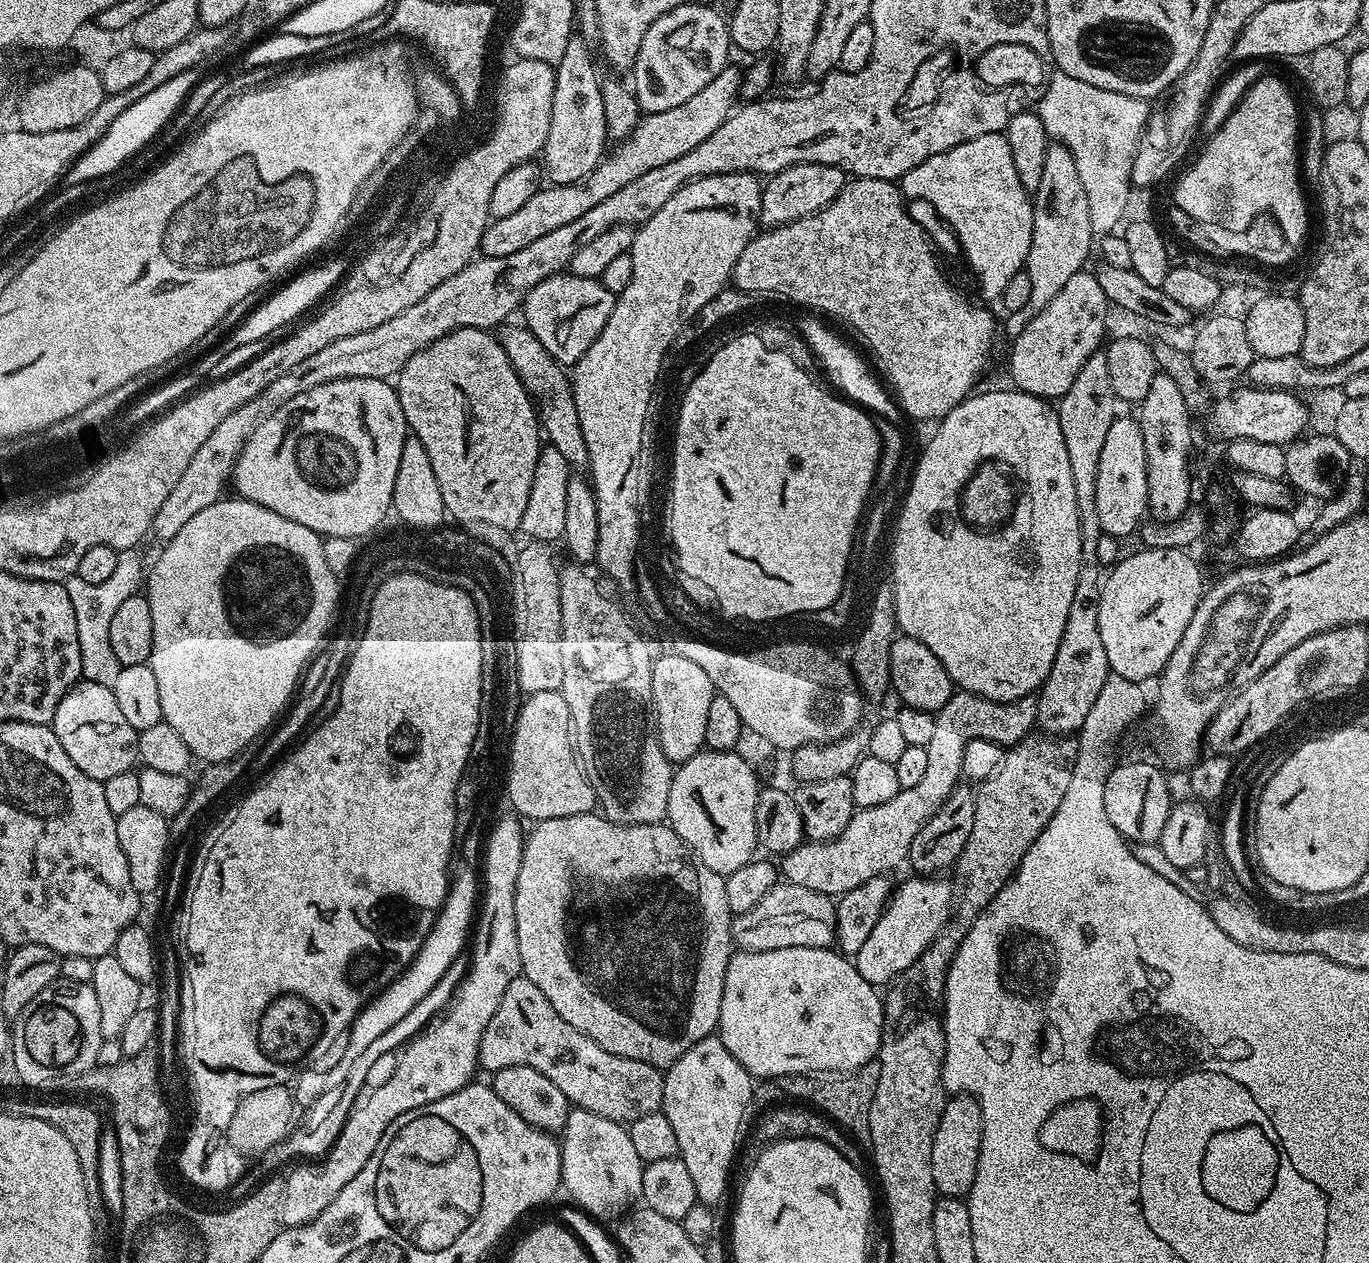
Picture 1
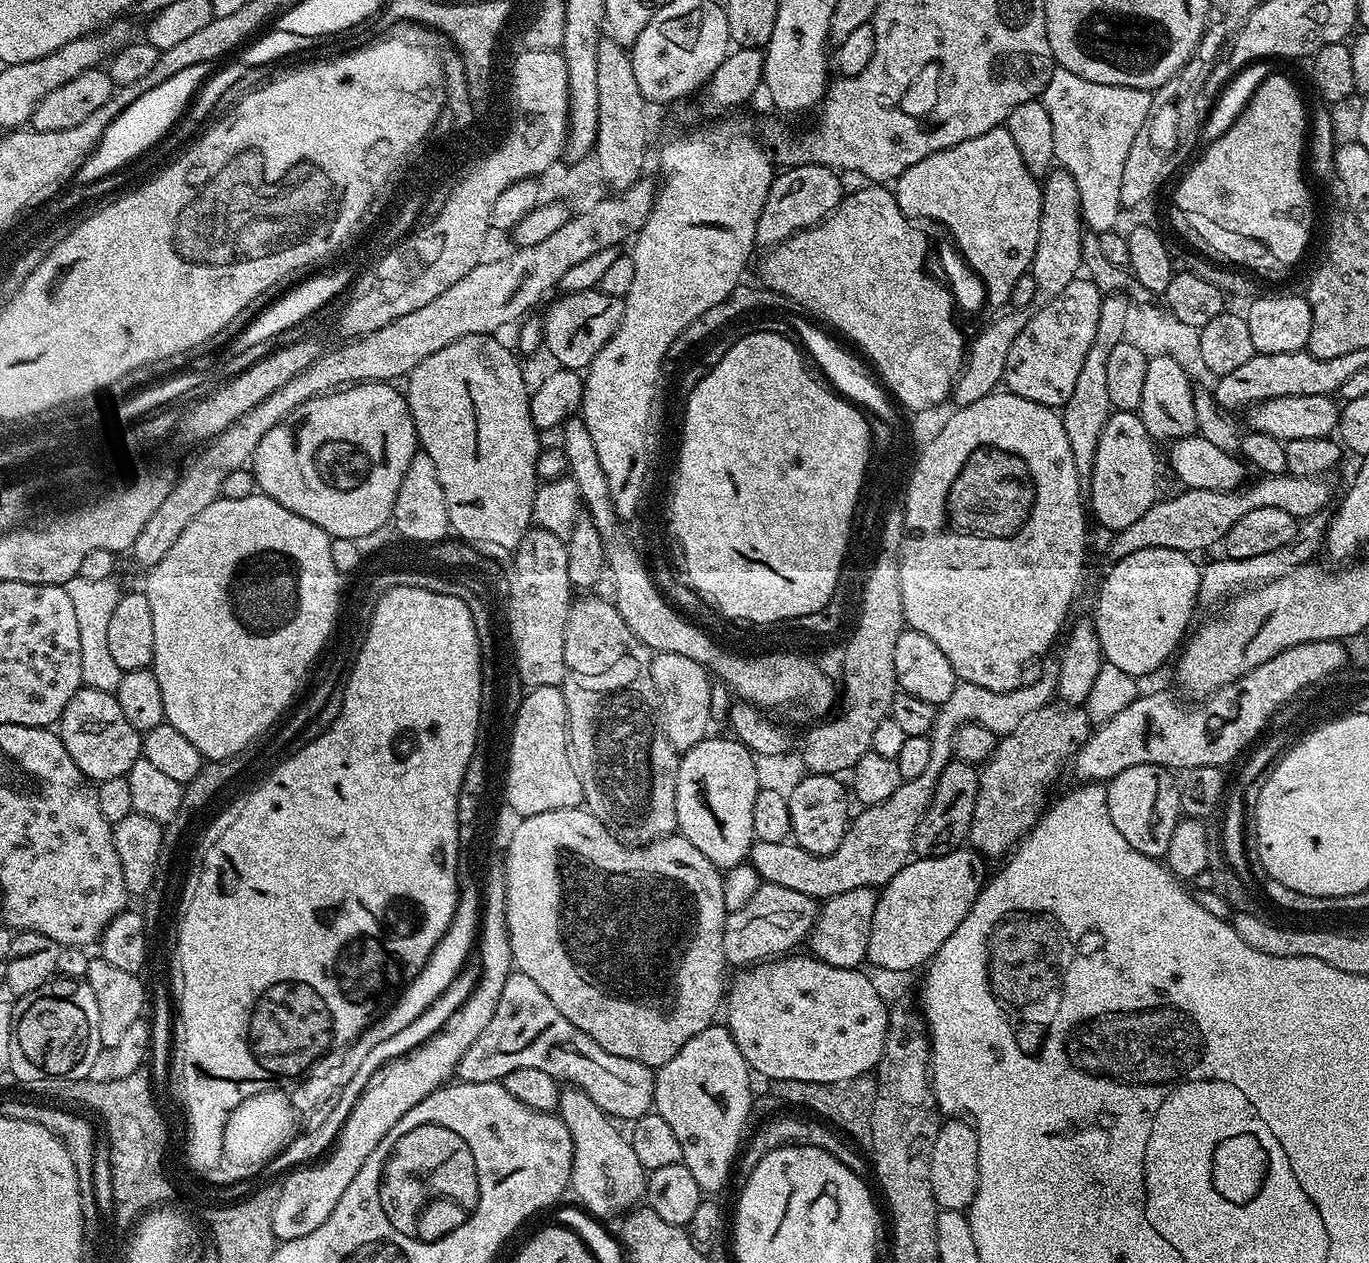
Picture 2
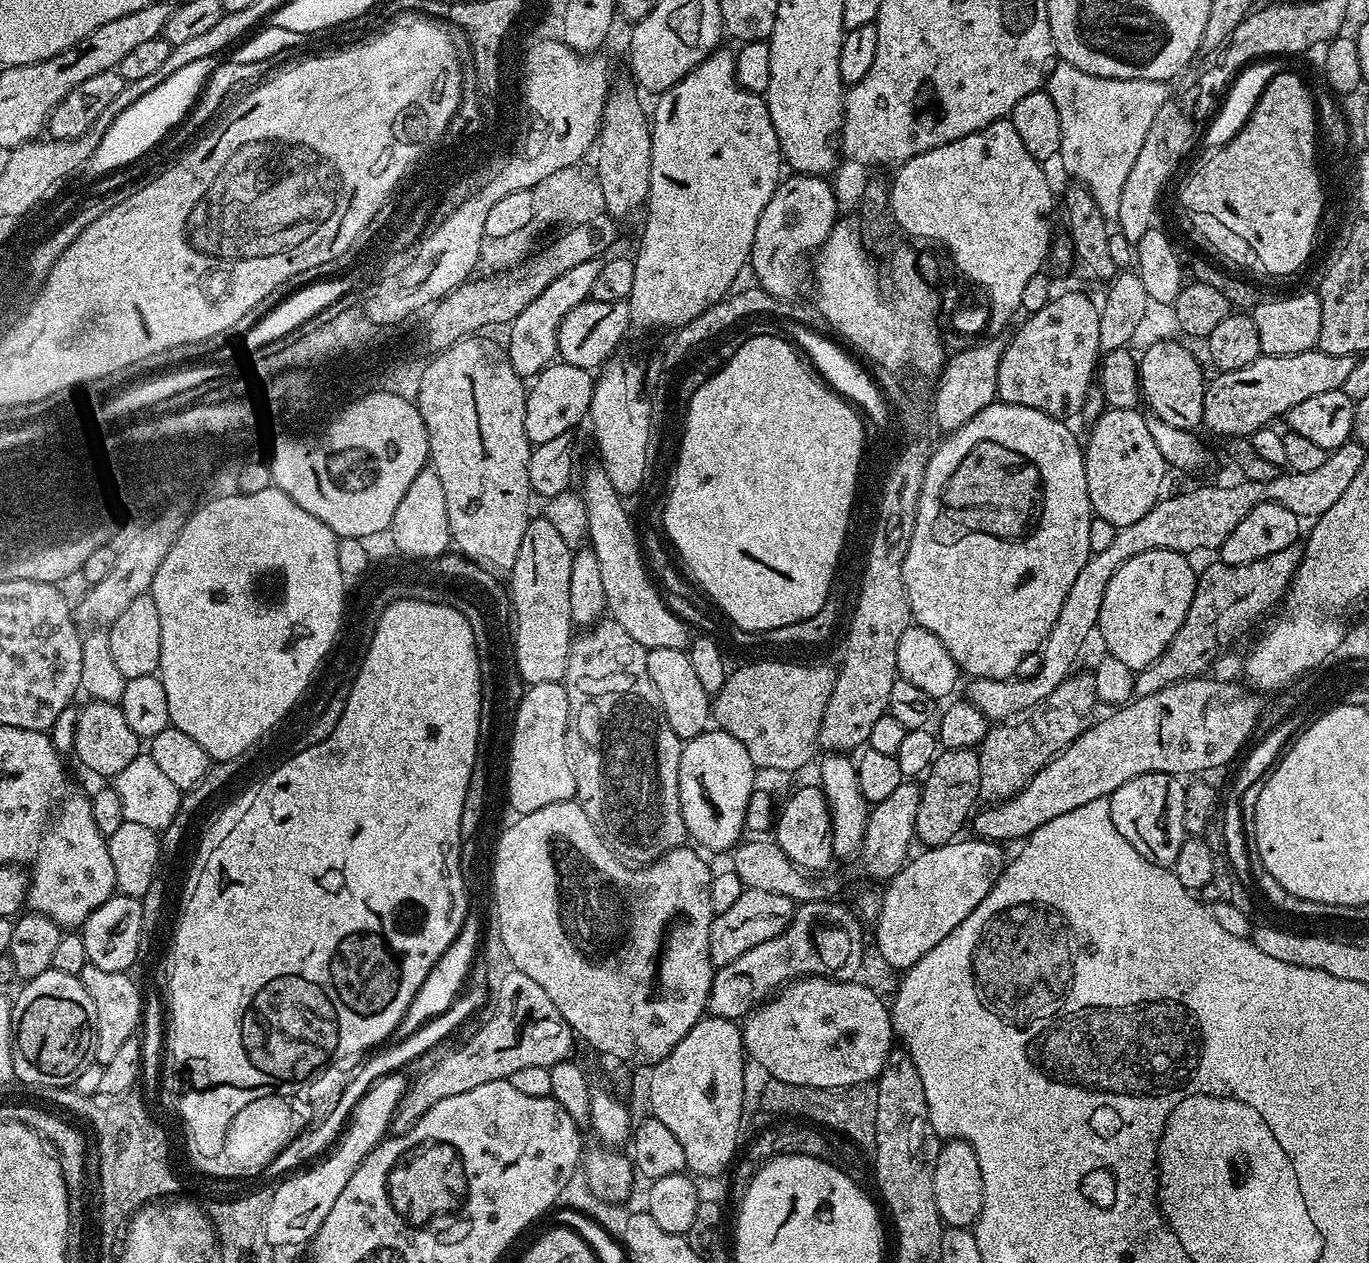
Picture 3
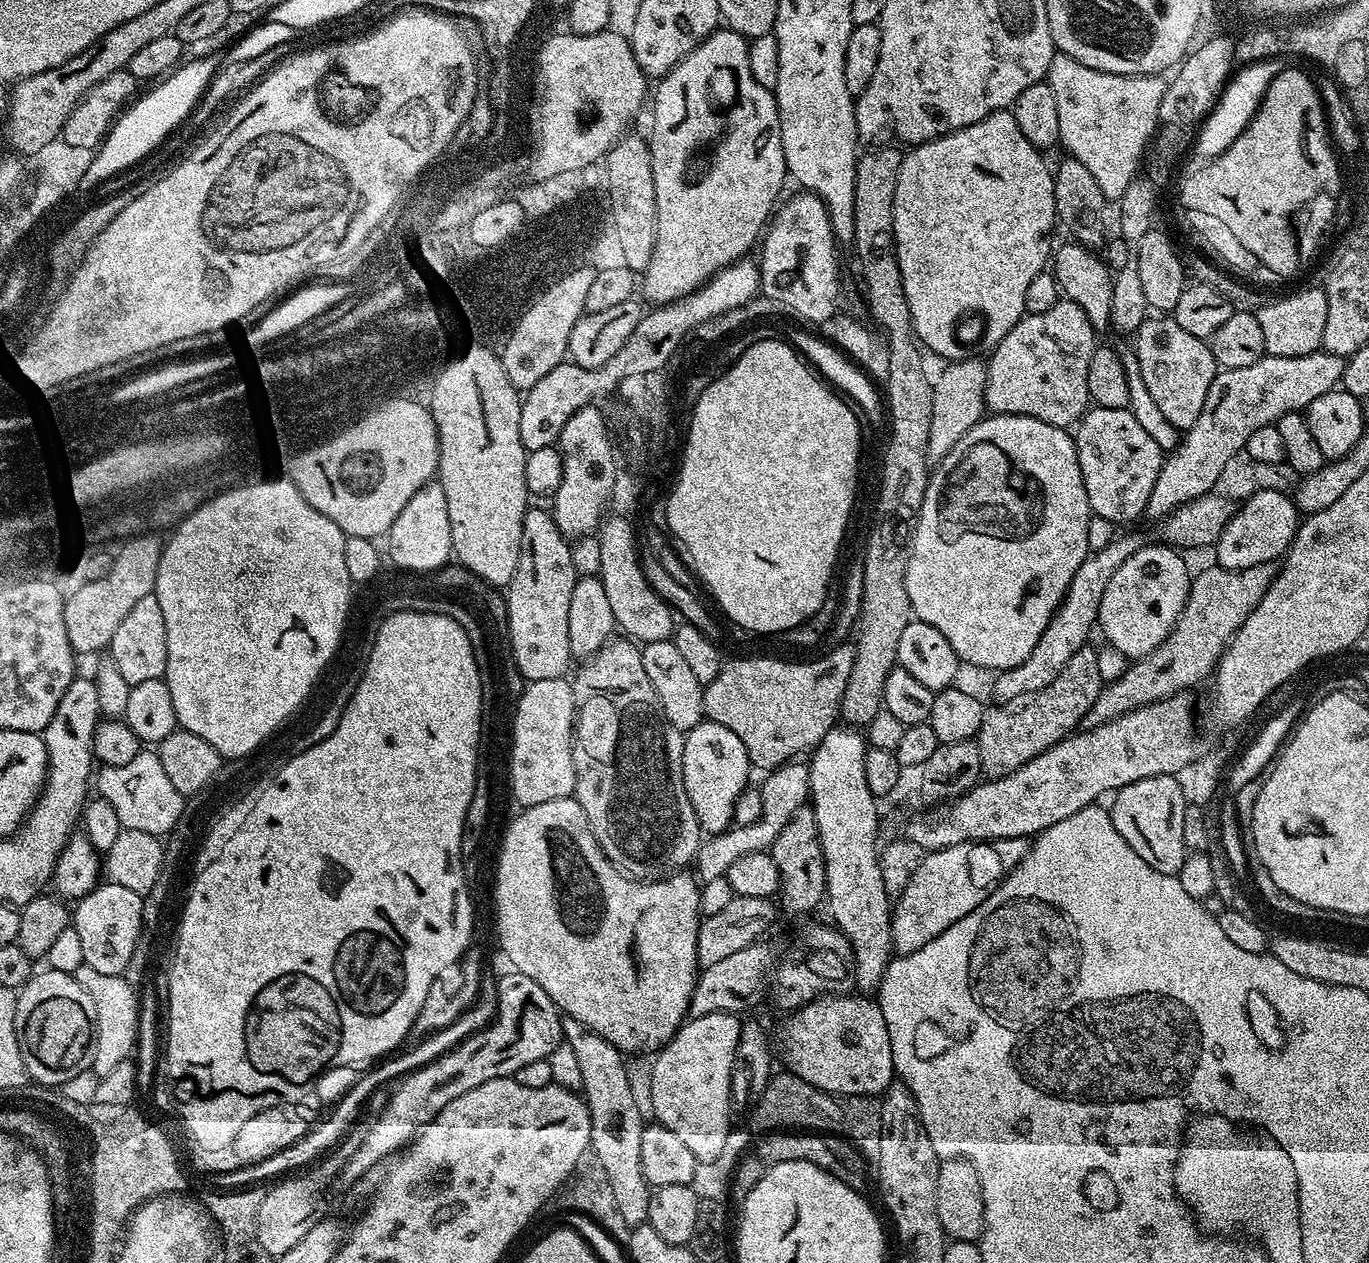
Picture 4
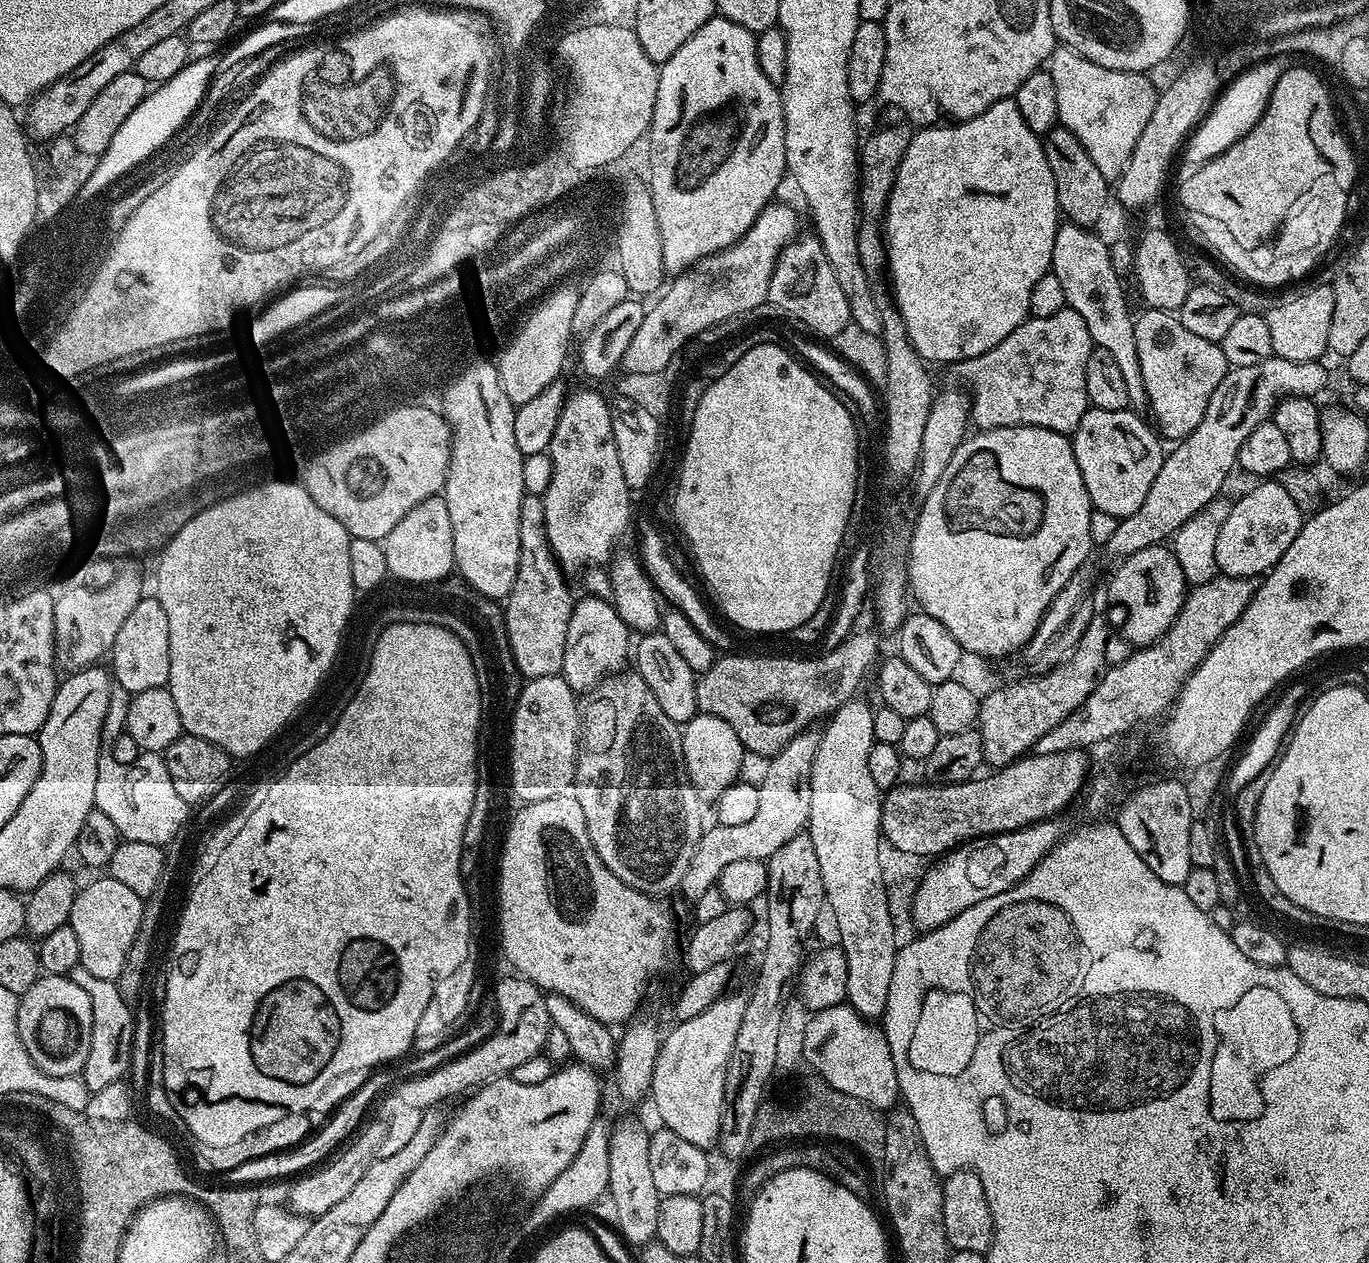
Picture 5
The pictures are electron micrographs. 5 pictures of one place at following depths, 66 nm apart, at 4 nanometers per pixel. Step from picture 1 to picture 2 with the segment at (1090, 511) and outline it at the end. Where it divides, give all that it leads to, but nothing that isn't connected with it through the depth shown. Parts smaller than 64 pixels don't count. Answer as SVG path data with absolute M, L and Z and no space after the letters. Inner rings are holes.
M1111 293L1104 296L1101 310L1099 310L1097 333L1090 351L1082 364L1078 374L1077 385L1070 401L1064 404L1061 420L1069 439L1070 450L1073 451L1074 466L1082 480L1089 479L1093 472L1094 455L1097 453L1098 439L1102 436L1106 422L1109 420L1113 406L1110 402L1110 392L1107 389L1107 359L1111 351L1124 339L1126 316L1130 307L1129 299L1121 293Z

